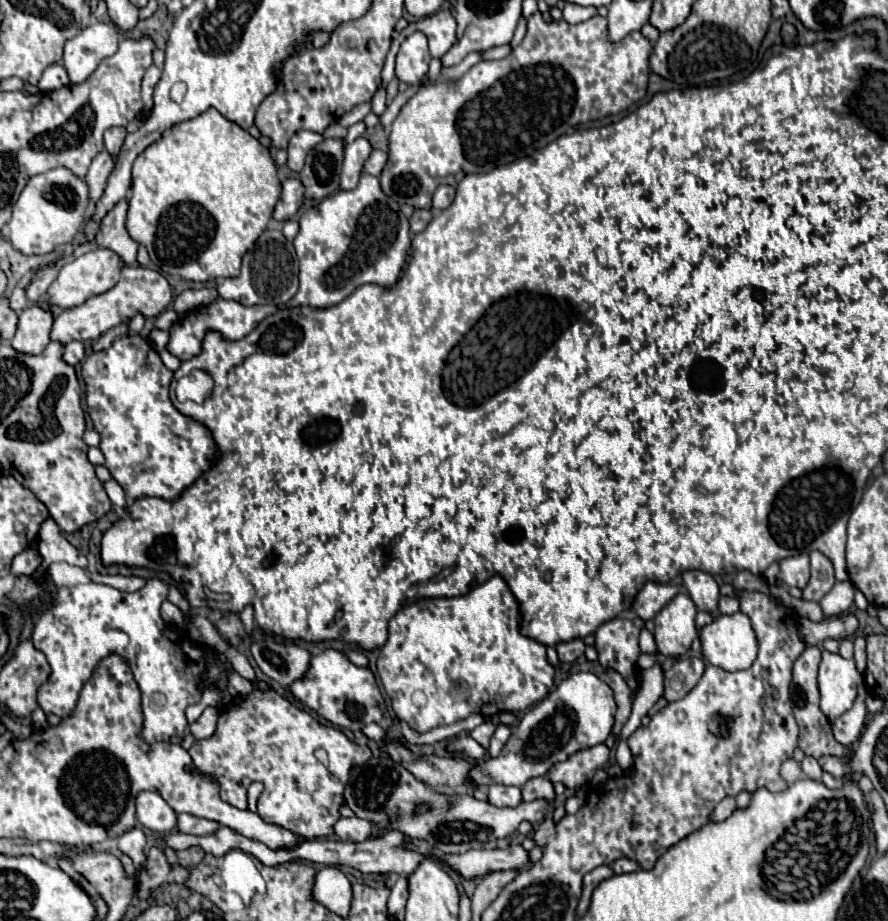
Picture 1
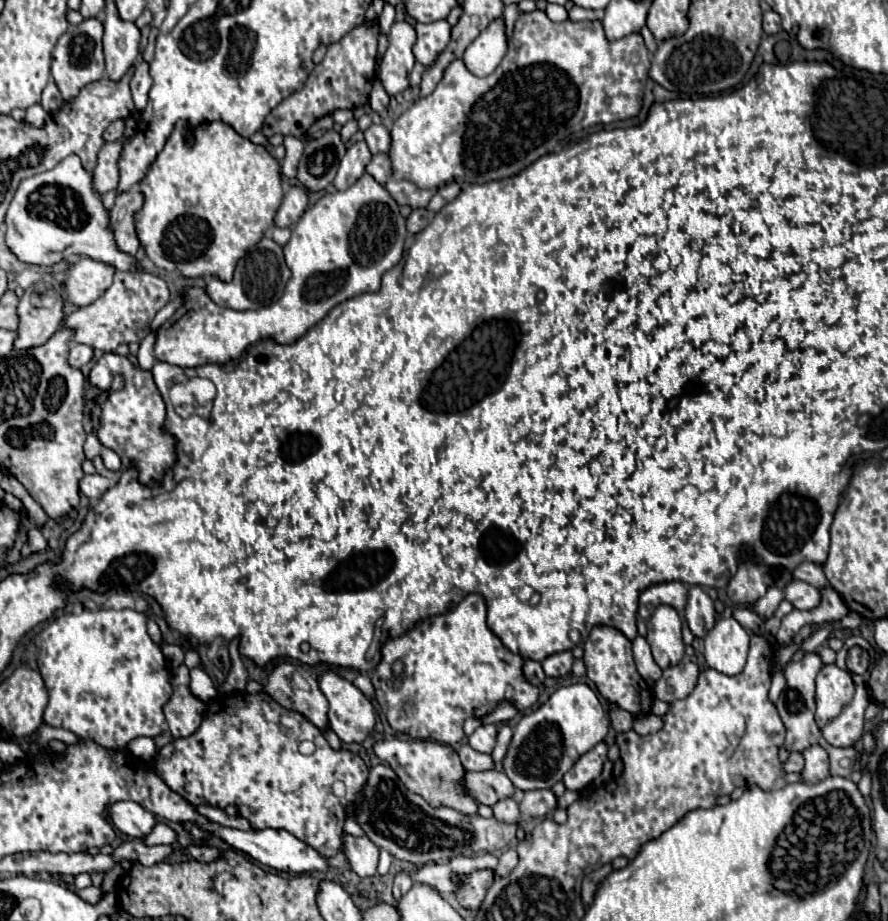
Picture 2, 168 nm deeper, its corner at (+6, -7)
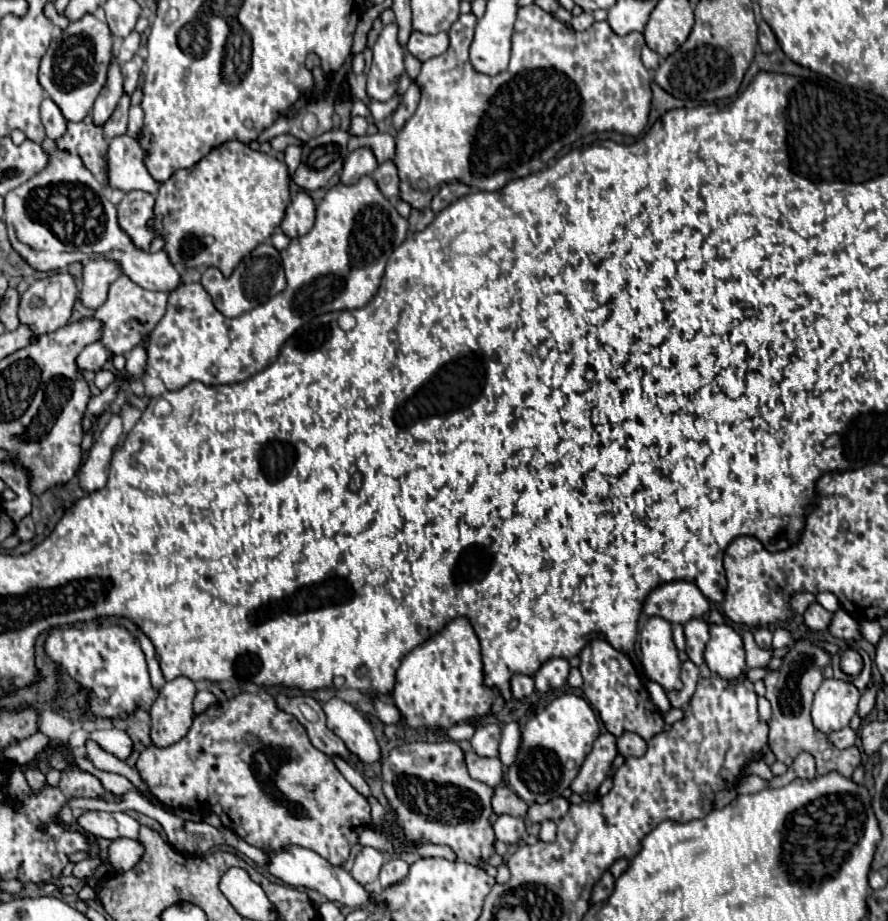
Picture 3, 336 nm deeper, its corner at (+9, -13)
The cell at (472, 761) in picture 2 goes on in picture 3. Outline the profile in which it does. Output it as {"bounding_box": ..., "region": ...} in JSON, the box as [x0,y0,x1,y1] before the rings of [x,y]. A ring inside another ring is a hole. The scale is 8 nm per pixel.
{"bounding_box":[466,751,504,787],"region":[[[468,751],[466,753],[466,767],[468,767],[470,777],[474,777],[474,779],[490,785],[490,787],[496,787],[496,785],[502,783],[504,765],[498,757],[486,759],[486,757],[476,755],[474,751]]]}

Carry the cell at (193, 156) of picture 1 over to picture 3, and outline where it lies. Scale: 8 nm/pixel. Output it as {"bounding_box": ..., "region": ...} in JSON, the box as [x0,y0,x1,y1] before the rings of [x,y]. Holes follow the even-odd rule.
{"bounding_box":[150,141,288,277],"region":[[[228,141],[160,185],[156,217],[150,225],[166,239],[164,249],[174,265],[218,267],[224,277],[230,277],[242,257],[268,241],[274,229],[280,227],[288,205],[288,167],[240,141]]]}

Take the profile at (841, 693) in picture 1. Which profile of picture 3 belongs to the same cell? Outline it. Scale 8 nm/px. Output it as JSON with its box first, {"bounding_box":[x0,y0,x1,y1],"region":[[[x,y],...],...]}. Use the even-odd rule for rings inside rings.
{"bounding_box":[812,679,860,733],"region":[[[824,679],[812,705],[812,719],[816,729],[832,733],[846,727],[856,715],[858,699],[860,691],[850,681]]]}

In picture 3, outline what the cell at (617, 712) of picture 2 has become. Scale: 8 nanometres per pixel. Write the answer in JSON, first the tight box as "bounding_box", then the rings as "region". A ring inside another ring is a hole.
{"bounding_box":[618,733,646,757],"region":[[[624,733],[618,737],[618,751],[624,757],[642,757],[646,753],[646,741],[636,733]]]}

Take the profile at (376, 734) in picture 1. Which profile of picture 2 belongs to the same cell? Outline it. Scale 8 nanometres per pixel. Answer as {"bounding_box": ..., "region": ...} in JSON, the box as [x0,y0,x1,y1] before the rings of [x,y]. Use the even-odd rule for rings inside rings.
{"bounding_box":[373,739,477,815],"region":[[[381,739],[373,745],[375,755],[381,761],[387,761],[399,775],[399,779],[409,787],[409,791],[423,795],[423,799],[429,799],[429,803],[437,805],[449,805],[457,807],[457,811],[465,815],[477,813],[477,803],[463,791],[461,779],[465,775],[465,769],[459,761],[459,755],[449,745],[439,745],[433,741],[399,741],[399,739]]]}

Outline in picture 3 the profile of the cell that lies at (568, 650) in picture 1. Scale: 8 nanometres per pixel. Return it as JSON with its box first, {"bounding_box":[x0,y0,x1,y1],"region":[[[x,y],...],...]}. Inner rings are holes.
{"bounding_box":[534,659,570,691],"region":[[[548,659],[538,673],[534,675],[534,683],[536,683],[536,691],[550,691],[550,689],[558,689],[566,683],[568,679],[568,671],[570,665],[566,659]]]}

